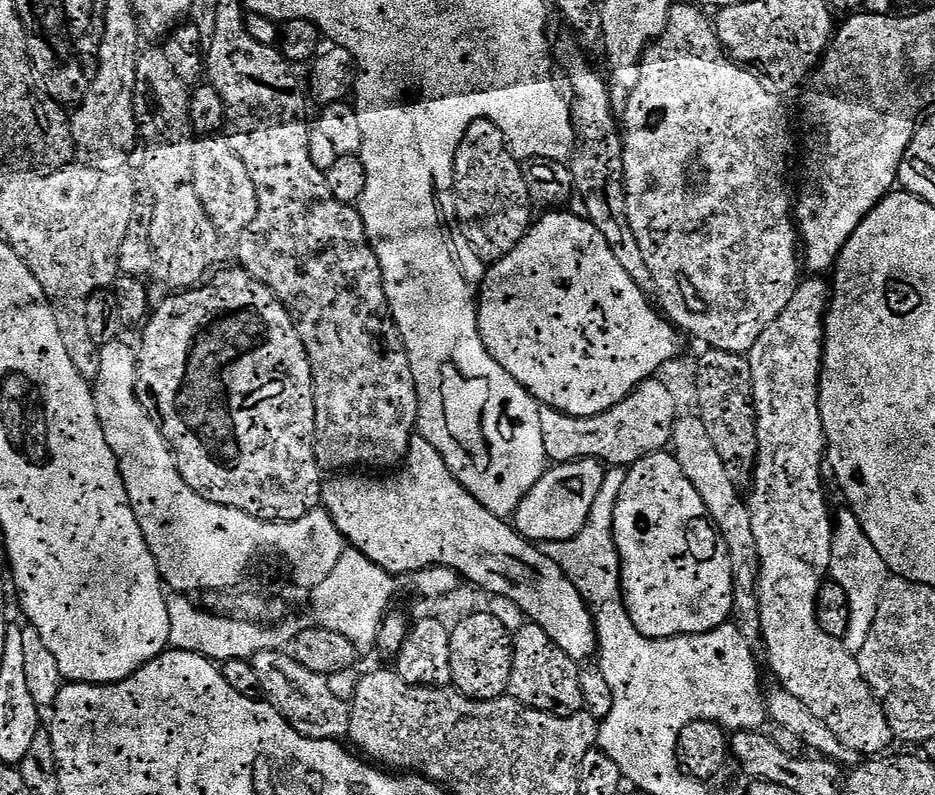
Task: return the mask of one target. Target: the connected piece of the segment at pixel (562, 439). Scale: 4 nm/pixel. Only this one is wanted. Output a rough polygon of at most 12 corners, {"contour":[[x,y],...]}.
{"contour":[[643,380],[597,416],[541,411],[556,464],[631,466],[669,447],[673,389]]}

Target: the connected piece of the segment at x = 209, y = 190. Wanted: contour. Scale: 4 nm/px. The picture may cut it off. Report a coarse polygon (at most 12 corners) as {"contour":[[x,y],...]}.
{"contour":[[223,139],[187,153],[209,221],[244,230],[256,216],[246,166]]}

